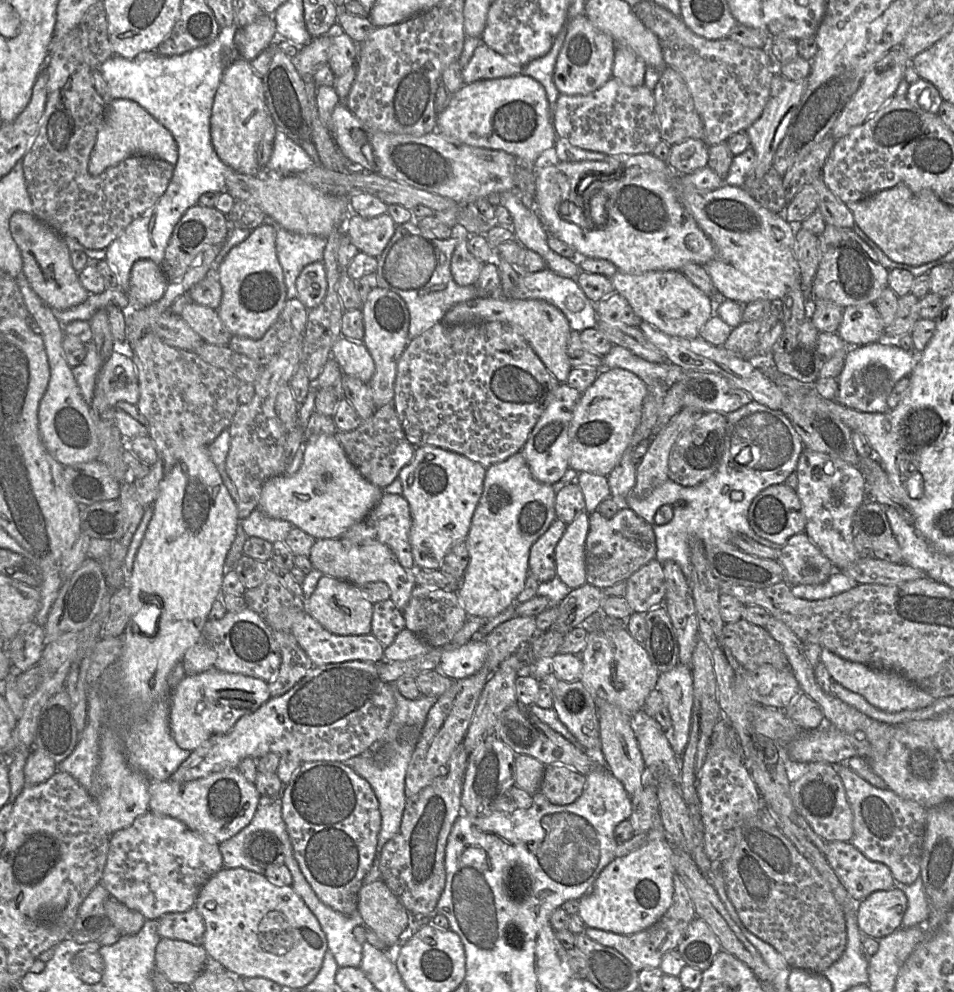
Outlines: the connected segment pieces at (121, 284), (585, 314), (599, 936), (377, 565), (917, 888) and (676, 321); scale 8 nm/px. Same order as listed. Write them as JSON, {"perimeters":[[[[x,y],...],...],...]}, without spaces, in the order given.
{"perimeters":[[[[234,24],[223,27],[215,41],[182,55],[167,57],[158,54],[156,51],[140,53],[134,59],[112,55],[97,68],[109,85],[107,101],[129,99],[137,102],[172,134],[178,148],[178,160],[164,194],[151,208],[128,225],[105,249],[105,261],[114,268],[117,276],[117,287],[124,292],[129,287],[133,264],[140,259],[150,259],[161,266],[173,229],[183,214],[190,207],[199,203],[202,194],[206,192],[226,192],[227,177],[231,173],[238,173],[218,157],[213,148],[210,134],[210,118],[214,97],[227,68],[226,56],[235,53],[234,38],[237,30],[238,27]]],[[[549,268],[533,273],[522,273],[517,286],[510,293],[510,298],[544,300],[558,307],[567,317],[574,331],[583,331],[597,326],[596,303],[591,301],[580,288],[576,279],[563,277]]],[[[676,873],[673,877],[673,886],[672,904],[665,914],[649,928],[635,934],[625,935],[586,927],[584,933],[592,940],[619,951],[633,965],[637,972],[645,968],[659,967],[663,955],[670,950],[676,950],[687,926],[696,917],[693,902],[687,888]]],[[[338,538],[316,539],[308,556],[313,569],[339,580],[361,585],[368,582],[384,582],[390,589],[390,599],[402,612],[407,606],[416,584],[412,570],[404,569],[392,550],[382,543],[345,548]]],[[[920,877],[911,885],[897,884],[907,898],[907,910],[902,920],[902,927],[924,926],[931,916],[930,907]]],[[[618,270],[610,280],[615,291],[627,299],[634,312],[643,321],[670,336],[686,339],[698,337],[702,327],[715,313],[716,305],[713,300],[694,286],[681,271],[628,274]]]]}

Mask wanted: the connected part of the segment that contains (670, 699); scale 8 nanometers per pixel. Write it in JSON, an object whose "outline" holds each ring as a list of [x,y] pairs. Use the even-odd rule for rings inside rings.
{"outline":[[[678,663],[670,671],[660,673],[655,689],[662,694],[672,722],[666,737],[675,755],[680,757],[691,729],[693,680],[690,667]]]}

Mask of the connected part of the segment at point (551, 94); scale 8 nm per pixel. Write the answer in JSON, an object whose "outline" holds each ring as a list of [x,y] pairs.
{"outline":[[[565,21],[560,32],[555,37],[550,51],[546,55],[530,61],[523,67],[522,71],[544,87],[549,103],[552,124],[556,100],[560,94],[553,81],[554,64],[557,61],[570,23]]]}

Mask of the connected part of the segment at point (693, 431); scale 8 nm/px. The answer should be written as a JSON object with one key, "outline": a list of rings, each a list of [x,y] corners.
{"outline":[[[704,413],[684,430],[672,446],[668,461],[669,479],[687,487],[699,485],[713,476],[720,465],[724,448],[727,417],[723,413]]]}

